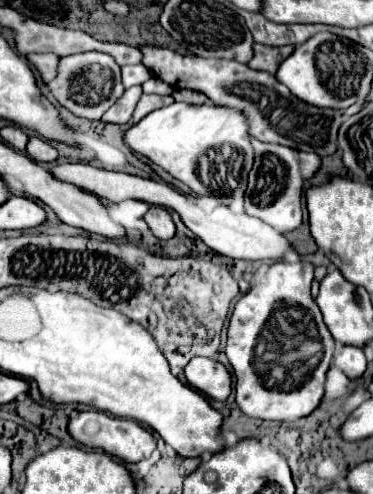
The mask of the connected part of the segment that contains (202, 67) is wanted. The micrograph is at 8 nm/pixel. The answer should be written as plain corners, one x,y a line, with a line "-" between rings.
141,48
141,52
143,64
163,82
169,84
169,74
173,74
177,88
201,92
213,104
223,104
247,112
249,132
257,140
287,146
301,152
315,152
319,156
331,156
337,150
337,130
343,122
341,110
303,104
303,100
291,96
289,88
281,84
273,74
253,70
237,60
181,56
169,48

